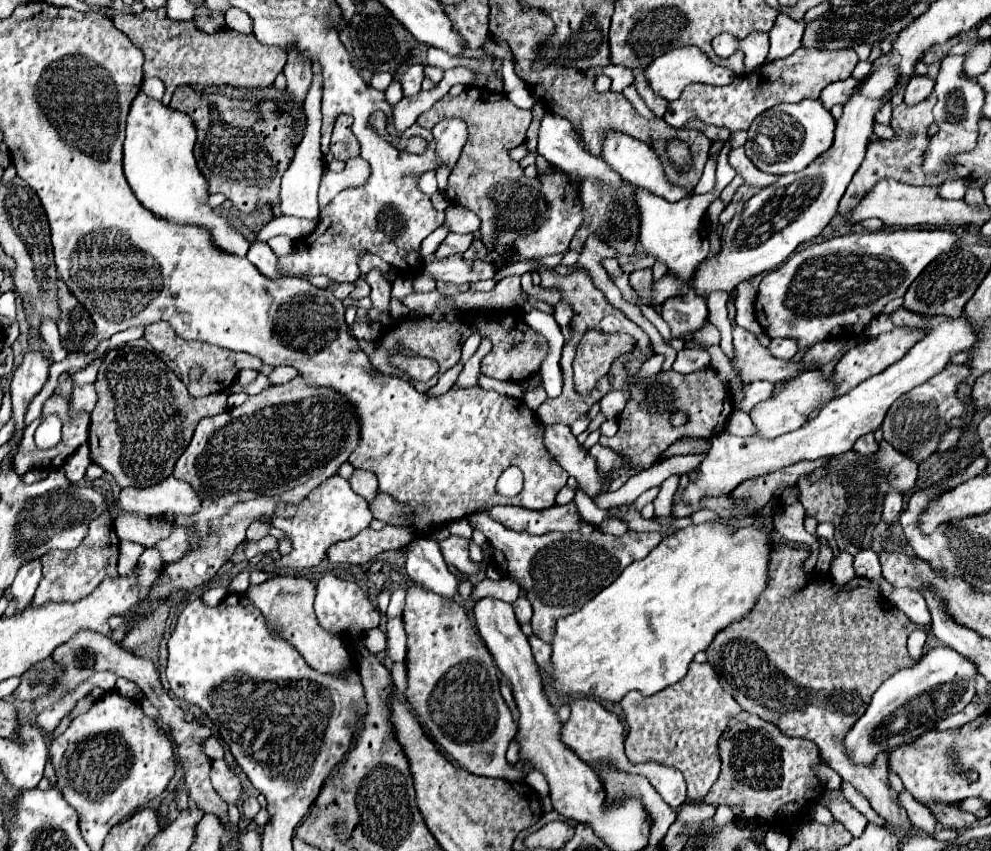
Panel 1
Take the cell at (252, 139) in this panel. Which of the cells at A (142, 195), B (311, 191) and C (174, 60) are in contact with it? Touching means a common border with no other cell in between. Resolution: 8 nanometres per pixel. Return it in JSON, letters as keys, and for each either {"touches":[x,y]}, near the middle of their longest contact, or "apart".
{"A":{"touches":[193,145]},"B":{"touches":[281,179]},"C":{"touches":[175,90]}}

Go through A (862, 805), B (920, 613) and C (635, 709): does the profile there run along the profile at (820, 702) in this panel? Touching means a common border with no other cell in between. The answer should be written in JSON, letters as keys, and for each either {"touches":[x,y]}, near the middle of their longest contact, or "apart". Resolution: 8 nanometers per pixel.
{"A":{"touches":[867,800]},"B":{"touches":[905,614]},"C":{"touches":[723,686]}}

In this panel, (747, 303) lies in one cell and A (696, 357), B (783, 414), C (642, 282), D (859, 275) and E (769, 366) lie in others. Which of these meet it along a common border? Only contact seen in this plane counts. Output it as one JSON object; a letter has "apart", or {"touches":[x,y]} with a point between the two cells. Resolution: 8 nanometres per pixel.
{"A":"apart","B":"apart","C":"apart","D":{"touches":[754,313]},"E":{"touches":[746,329]}}

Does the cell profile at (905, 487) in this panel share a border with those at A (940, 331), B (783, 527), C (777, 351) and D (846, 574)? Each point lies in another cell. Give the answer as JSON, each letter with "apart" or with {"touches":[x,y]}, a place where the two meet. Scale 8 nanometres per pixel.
{"A":{"touches":[841,453]},"B":{"touches":[803,507]},"C":"apart","D":{"touches":[847,552]}}

